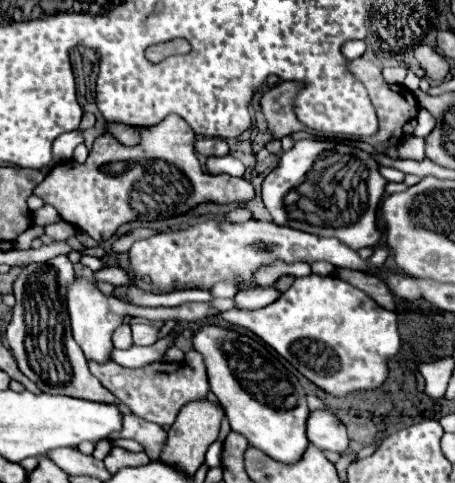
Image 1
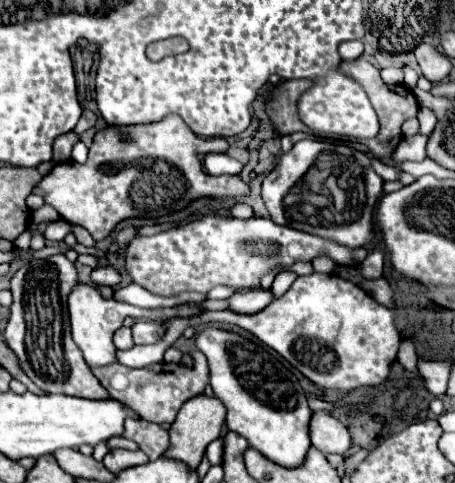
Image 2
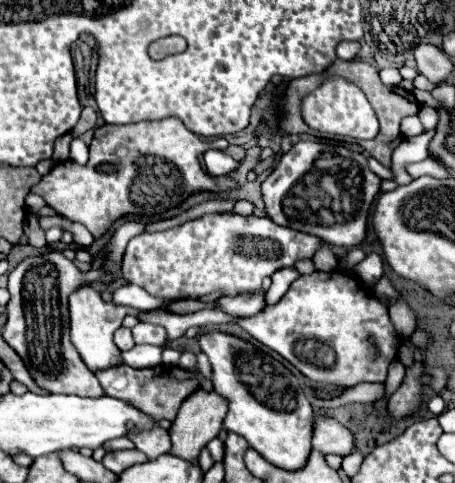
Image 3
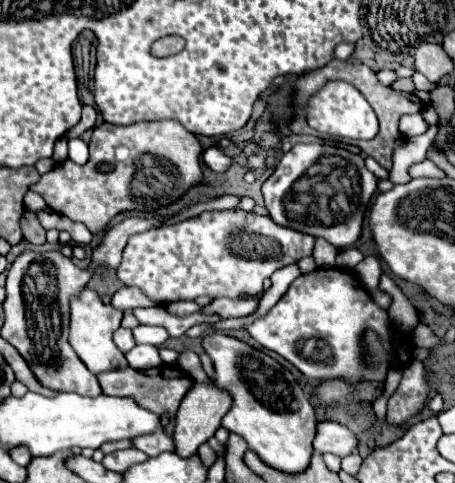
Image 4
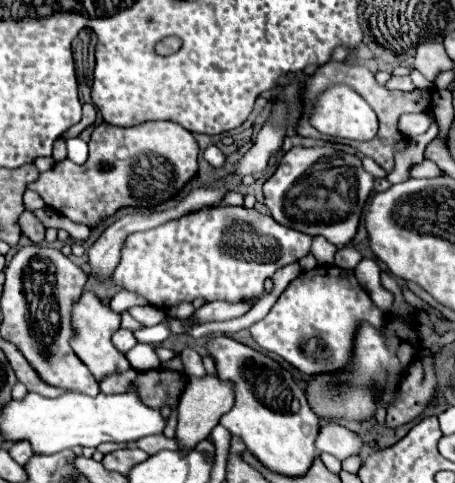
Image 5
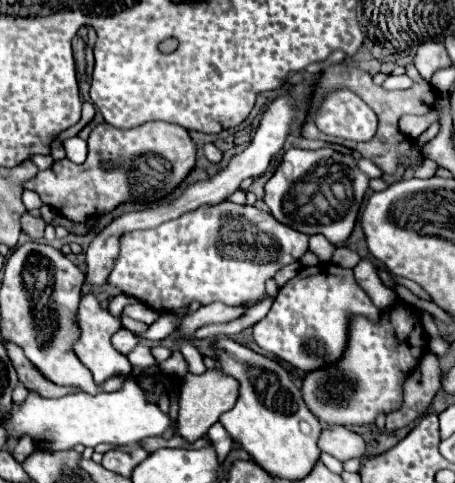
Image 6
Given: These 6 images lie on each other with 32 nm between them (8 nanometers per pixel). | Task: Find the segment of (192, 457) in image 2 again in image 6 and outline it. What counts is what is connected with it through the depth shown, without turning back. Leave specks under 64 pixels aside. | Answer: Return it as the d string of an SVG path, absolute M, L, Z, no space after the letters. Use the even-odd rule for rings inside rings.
M220 368L206 370L204 374L186 374L180 386L180 412L178 412L178 434L188 442L198 440L206 434L206 430L220 418L222 412L230 410L238 400L238 380L226 376Z

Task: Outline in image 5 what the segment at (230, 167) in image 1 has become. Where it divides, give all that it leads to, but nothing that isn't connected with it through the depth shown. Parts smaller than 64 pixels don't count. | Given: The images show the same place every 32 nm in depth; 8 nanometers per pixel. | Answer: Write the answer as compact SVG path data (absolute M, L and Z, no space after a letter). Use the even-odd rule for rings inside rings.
M210 144L210 146L204 150L204 158L206 158L212 166L216 166L216 168L220 168L220 166L224 164L224 154L222 154L214 144Z

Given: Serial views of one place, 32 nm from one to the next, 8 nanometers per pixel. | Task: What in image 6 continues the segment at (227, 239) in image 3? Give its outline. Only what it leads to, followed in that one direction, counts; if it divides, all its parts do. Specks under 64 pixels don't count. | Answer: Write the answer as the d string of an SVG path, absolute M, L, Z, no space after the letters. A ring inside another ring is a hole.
M224 200L150 230L124 232L120 254L106 282L156 312L174 312L194 300L202 306L212 302L254 306L266 296L264 282L274 278L280 268L300 260L306 250L308 236L278 222L270 212Z

